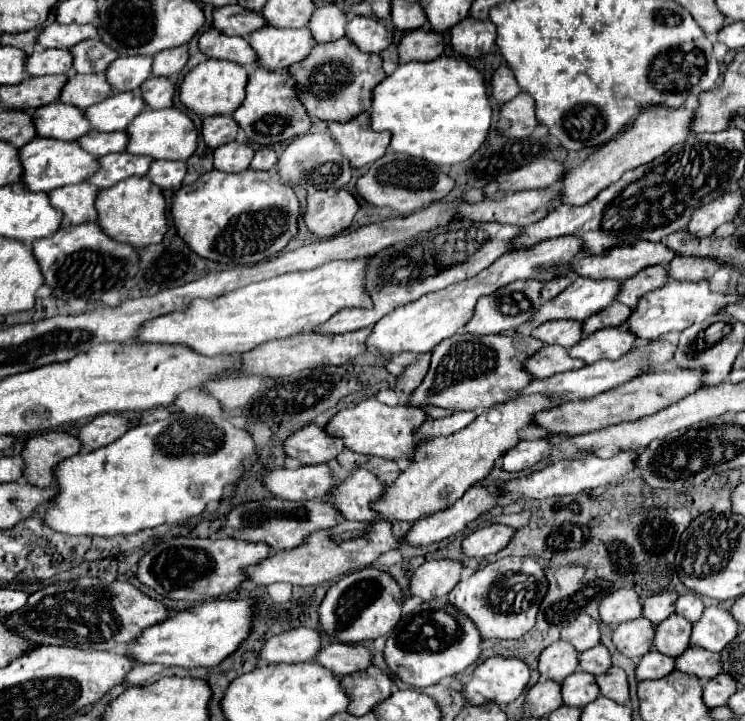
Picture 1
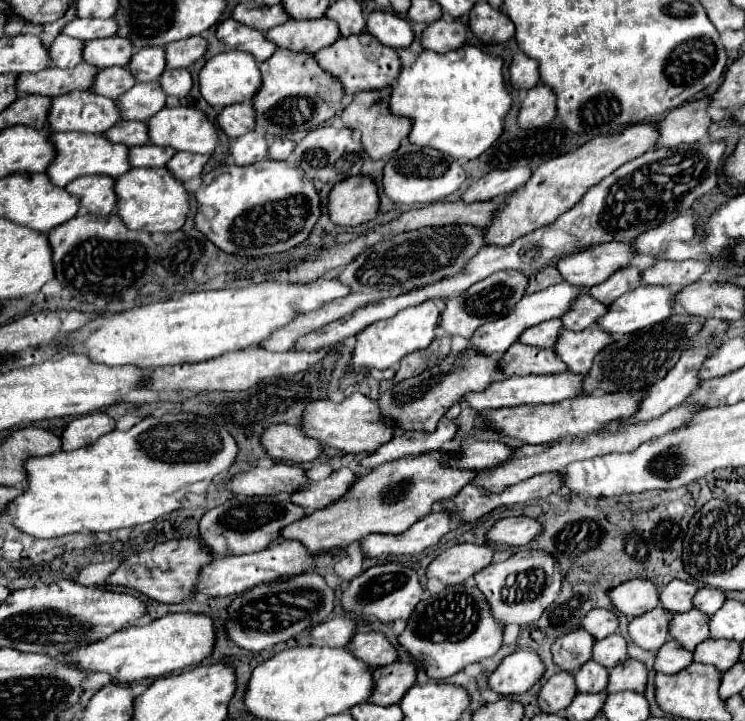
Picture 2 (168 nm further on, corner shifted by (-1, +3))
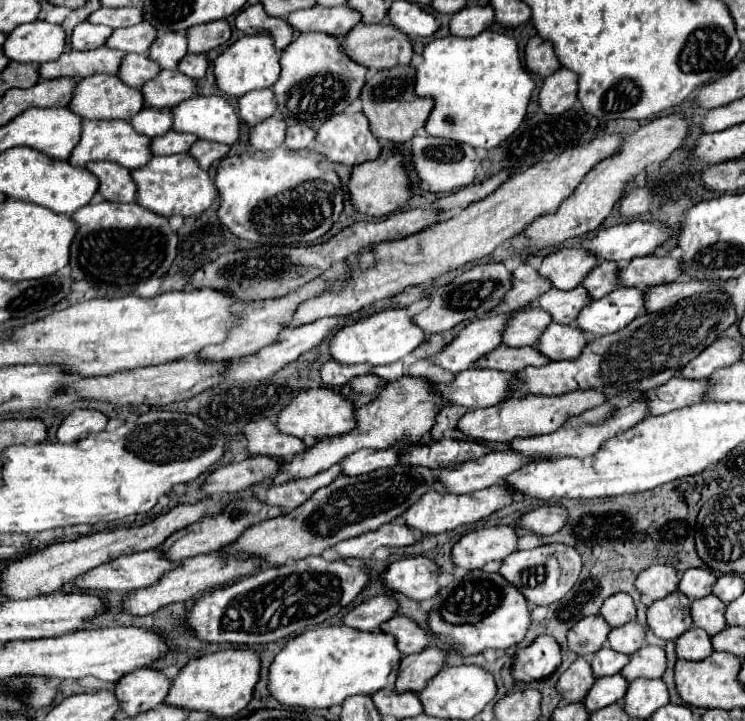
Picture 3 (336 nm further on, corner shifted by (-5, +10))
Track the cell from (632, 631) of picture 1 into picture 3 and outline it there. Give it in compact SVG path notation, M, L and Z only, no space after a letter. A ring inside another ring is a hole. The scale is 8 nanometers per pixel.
M675 591L665 599L655 601L647 609L647 625L661 639L677 639L681 633L693 627L691 599Z

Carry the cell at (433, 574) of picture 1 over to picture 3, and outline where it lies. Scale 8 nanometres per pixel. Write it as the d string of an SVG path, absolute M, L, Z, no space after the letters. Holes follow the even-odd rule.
M493 525L467 533L453 547L453 561L465 569L481 569L489 561L503 561L517 551L519 537L513 527Z

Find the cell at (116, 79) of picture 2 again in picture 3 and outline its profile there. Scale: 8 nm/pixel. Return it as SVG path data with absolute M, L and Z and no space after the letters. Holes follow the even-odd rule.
M129 53L129 55L123 59L119 77L121 77L121 81L125 81L127 85L133 85L133 87L139 89L143 83L147 83L149 79L157 77L159 71L161 71L159 63L153 61L151 57L147 57L147 55L137 55L137 53Z

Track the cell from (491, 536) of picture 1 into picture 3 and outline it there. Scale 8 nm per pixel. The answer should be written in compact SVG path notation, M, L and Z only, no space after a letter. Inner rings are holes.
M545 505L535 511L529 511L521 517L521 527L537 535L553 535L561 531L567 523L567 509L561 505Z

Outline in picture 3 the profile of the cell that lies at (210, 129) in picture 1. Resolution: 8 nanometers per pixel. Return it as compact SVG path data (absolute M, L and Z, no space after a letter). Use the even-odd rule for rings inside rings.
M271 89L251 91L239 99L239 115L249 127L255 127L257 123L271 117L275 109L277 109L277 101Z

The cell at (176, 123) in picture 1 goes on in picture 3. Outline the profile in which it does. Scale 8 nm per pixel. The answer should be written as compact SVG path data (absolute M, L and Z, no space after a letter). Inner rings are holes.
M197 95L173 107L173 129L195 133L199 139L233 145L239 139L241 117L227 99Z

